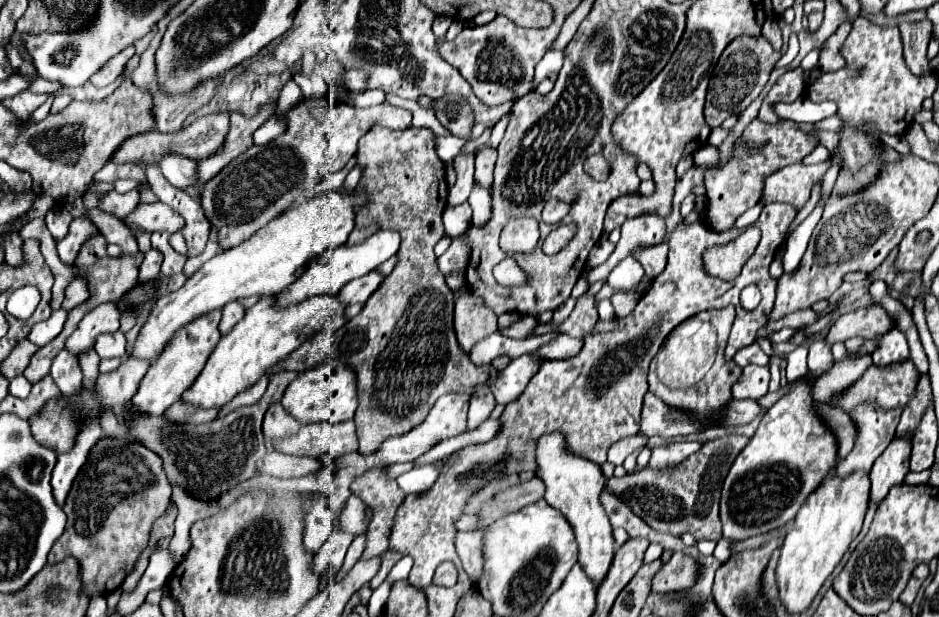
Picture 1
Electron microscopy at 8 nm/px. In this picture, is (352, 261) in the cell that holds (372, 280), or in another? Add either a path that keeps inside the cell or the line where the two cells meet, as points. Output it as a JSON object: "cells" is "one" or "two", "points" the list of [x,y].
{"cells":"two","points":[[338,294],[354,278],[361,278],[364,274],[368,274],[368,272],[376,269]]}

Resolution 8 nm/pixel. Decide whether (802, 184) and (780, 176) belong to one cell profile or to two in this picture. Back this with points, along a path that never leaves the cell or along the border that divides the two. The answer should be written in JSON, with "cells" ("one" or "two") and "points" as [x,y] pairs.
{"cells":"one","points":[[786,185]]}

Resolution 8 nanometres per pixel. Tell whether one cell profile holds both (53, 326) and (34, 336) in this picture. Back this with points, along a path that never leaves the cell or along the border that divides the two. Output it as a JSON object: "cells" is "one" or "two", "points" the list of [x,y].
{"cells":"one","points":[[44,332]]}

